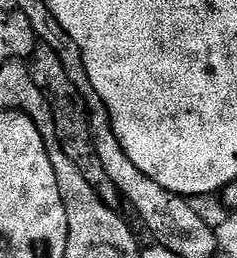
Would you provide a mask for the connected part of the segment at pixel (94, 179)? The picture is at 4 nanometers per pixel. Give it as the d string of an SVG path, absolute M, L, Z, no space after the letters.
M40 43L29 57L29 67L33 82L37 82L37 90L45 94L51 107L57 126L57 138L61 138L61 150L65 150L65 155L77 165L77 170L85 174L85 182L89 182L89 186L97 190L101 202L105 202L105 206L118 209L121 197L117 186L109 182L109 174L105 174L105 166L101 166L101 158L97 158L97 150L93 146L91 137L91 118L87 111L87 104L81 98L77 86L73 86L69 74L65 74L65 66L61 66L61 58L57 58L57 54L48 44Z

